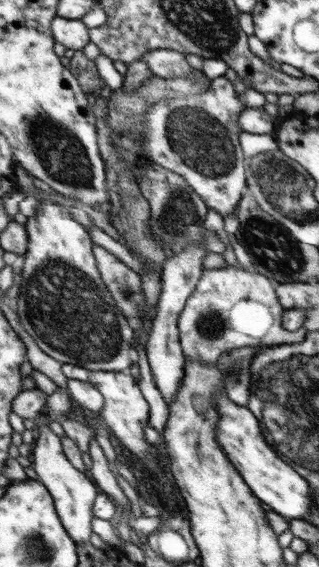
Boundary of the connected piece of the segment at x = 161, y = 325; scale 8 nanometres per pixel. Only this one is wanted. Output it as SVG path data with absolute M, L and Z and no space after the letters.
M190 243L190 245L186 245L186 249L179 256L172 255L163 262L162 292L160 292L157 312L145 348L154 383L169 406L175 400L185 374L185 355L180 347L177 321L186 306L188 297L194 292L198 280L203 274L202 255L205 252L206 247L202 249L202 247Z

